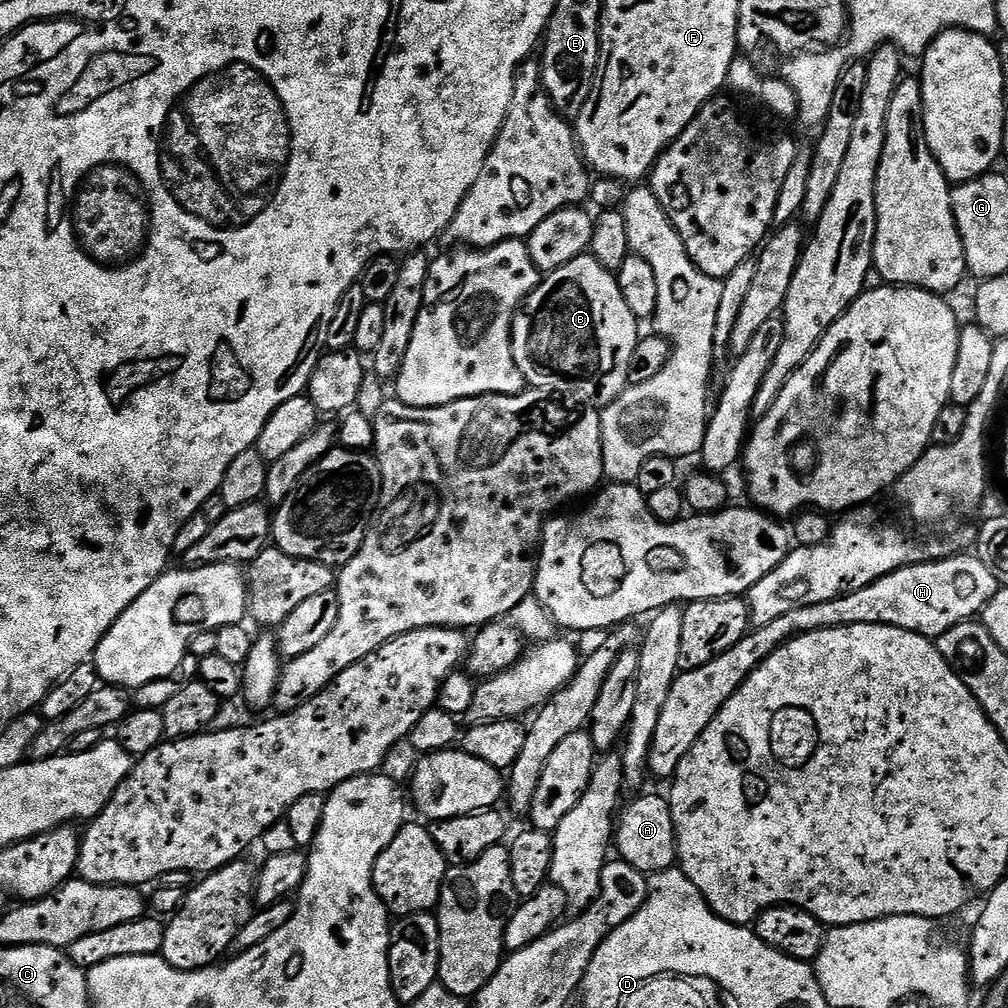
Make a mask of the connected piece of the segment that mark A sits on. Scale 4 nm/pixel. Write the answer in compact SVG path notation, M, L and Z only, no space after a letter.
M640 796L633 804L625 803L614 825L614 848L619 859L641 874L661 872L677 863L676 827L672 805L660 796Z

